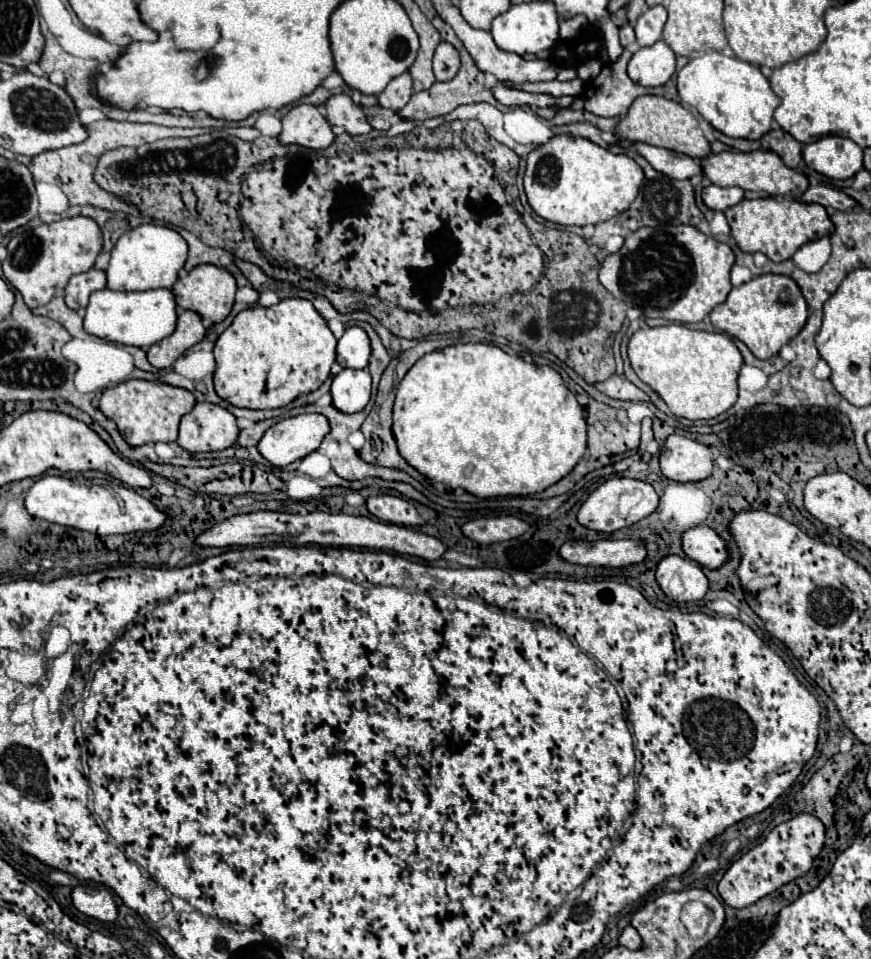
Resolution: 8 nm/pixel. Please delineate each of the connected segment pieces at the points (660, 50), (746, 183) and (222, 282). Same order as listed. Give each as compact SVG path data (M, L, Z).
M657 41L649 47L641 47L629 61L627 73L631 81L643 87L659 87L675 73L675 53L665 41Z
M723 151L723 153L711 153L701 159L703 175L709 179L709 183L719 187L741 187L751 191L765 191L769 195L779 197L791 197L799 199L805 189L809 187L809 181L805 175L789 169L781 157L773 151L751 151L751 153L739 153L739 151Z
M201 265L201 267L195 267L191 273L187 273L185 277L177 279L177 283L171 287L171 291L173 291L175 301L177 301L179 307L199 313L201 319L221 323L229 315L229 311L233 307L237 283L235 283L233 275L227 269L213 267L213 265Z

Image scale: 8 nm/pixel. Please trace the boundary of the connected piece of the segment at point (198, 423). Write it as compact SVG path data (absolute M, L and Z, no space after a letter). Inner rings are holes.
M197 403L181 419L177 443L191 453L221 451L231 447L237 435L235 417L229 411L213 403Z

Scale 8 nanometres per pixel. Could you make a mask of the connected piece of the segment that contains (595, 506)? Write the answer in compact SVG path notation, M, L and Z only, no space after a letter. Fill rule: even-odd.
M613 477L613 479L605 481L603 485L599 485L587 497L587 501L581 505L581 509L577 513L577 519L587 529L611 533L611 531L629 527L629 525L641 521L643 517L651 515L657 509L657 505L659 505L659 495L655 493L655 489L647 481L627 479L627 477Z

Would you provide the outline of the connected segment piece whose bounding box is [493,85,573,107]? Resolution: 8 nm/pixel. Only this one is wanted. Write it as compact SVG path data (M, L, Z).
M505 85L495 87L493 95L495 95L495 99L501 105L507 105L507 107L521 107L521 105L527 105L527 107L551 107L551 105L569 107L571 101L573 101L573 97L559 97L559 99L555 99L551 95L533 95L533 93L509 89Z

